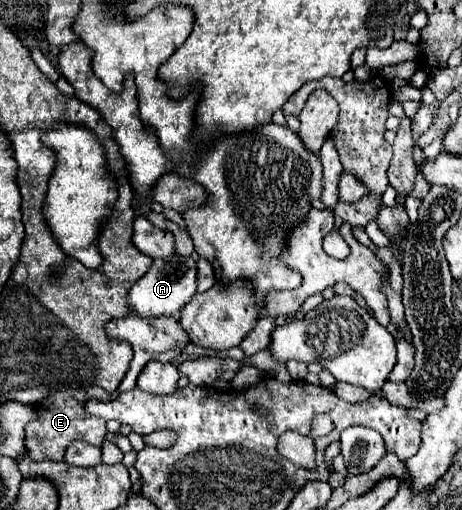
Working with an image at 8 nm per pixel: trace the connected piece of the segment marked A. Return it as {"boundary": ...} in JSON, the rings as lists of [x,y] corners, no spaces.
{"boundary":[[[171,255],[165,259],[155,259],[153,267],[147,275],[143,275],[127,293],[129,305],[133,311],[141,317],[159,317],[159,315],[171,315],[179,317],[179,311],[185,303],[191,301],[191,297],[197,291],[197,263],[193,257],[181,257]]]}

